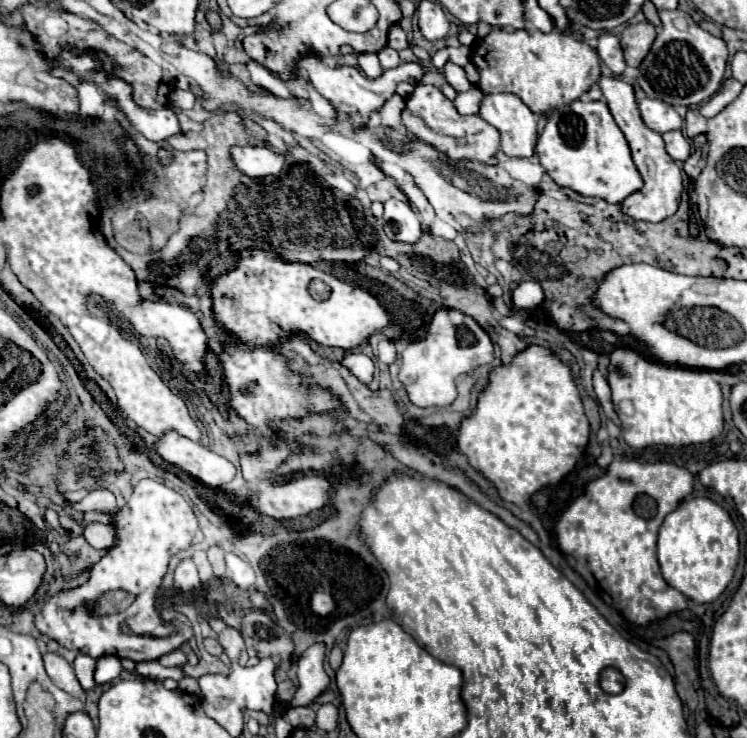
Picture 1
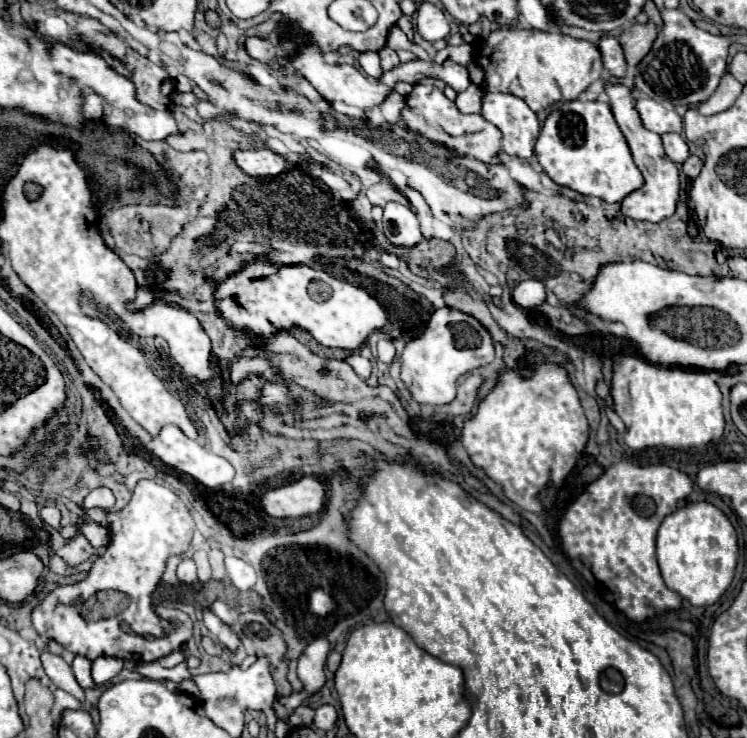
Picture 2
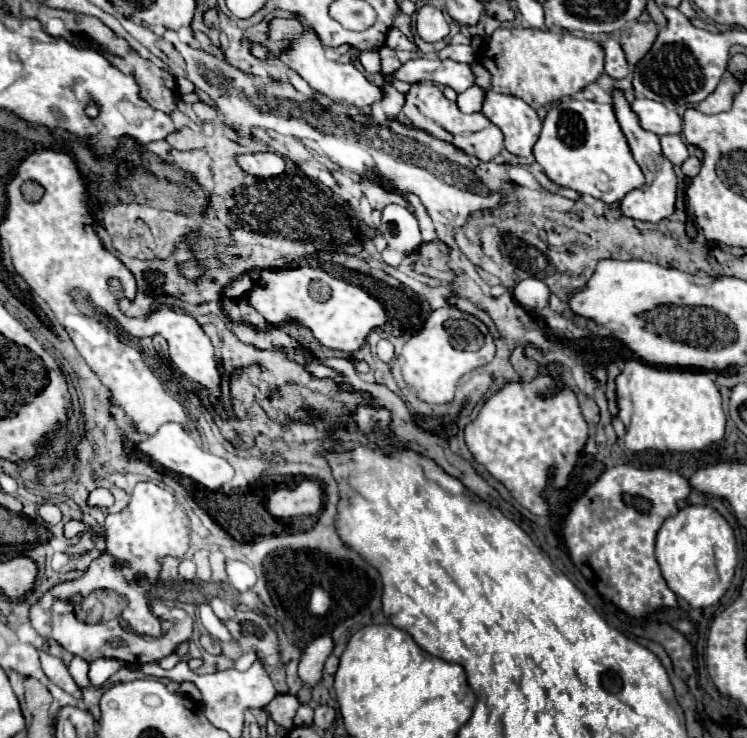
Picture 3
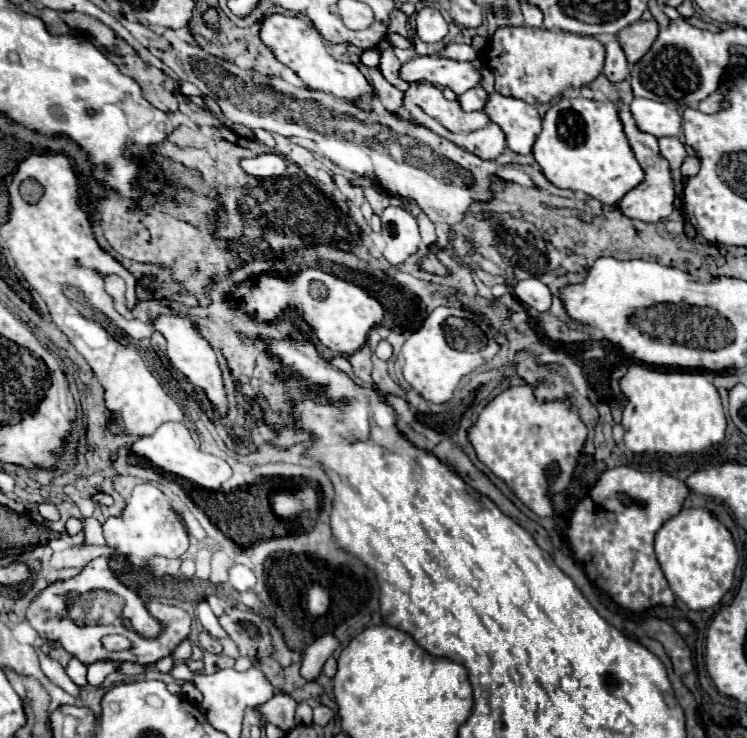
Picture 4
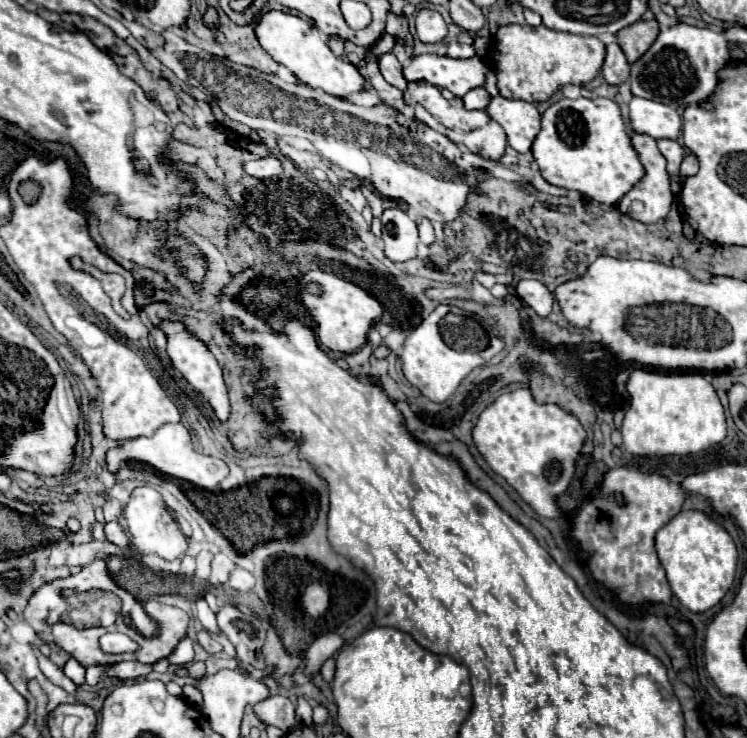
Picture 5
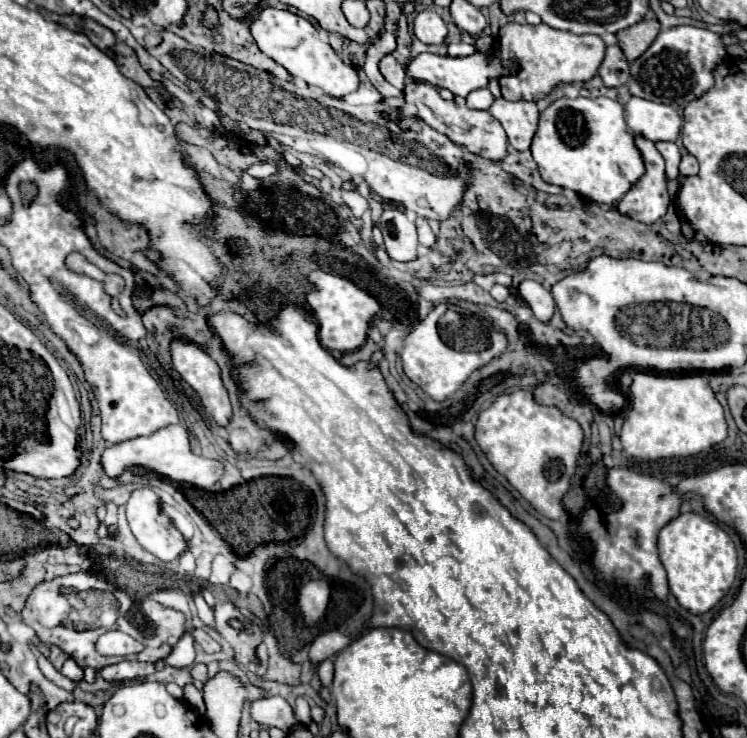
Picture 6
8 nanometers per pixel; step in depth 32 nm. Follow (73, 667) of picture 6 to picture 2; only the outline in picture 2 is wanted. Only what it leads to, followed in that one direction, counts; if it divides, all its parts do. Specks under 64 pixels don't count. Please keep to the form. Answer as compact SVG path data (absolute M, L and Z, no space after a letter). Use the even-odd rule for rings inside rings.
M76 656L74 662L72 662L72 670L74 670L74 676L78 680L78 684L82 688L92 688L94 686L94 680L92 680L92 660L88 660L86 656Z

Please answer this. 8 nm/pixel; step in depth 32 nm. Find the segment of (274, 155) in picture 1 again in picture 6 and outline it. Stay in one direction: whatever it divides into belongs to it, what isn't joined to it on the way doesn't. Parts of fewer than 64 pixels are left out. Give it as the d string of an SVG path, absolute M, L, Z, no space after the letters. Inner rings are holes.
M254 162L246 168L246 172L254 178L268 178L272 174L276 174L280 168L278 168L278 162Z

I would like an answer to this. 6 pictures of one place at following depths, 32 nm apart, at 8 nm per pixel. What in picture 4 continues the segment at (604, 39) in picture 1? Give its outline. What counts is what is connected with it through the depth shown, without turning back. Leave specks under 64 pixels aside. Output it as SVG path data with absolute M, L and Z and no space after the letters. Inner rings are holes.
M616 40L604 44L606 48L606 64L604 64L604 74L608 76L608 80L612 82L620 82L624 78L630 76L630 68L626 62L626 56L620 48L620 44Z

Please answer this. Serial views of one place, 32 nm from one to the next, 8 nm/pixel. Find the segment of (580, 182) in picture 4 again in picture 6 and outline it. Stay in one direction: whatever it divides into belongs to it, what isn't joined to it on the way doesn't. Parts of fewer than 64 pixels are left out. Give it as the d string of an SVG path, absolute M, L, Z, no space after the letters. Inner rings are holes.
M560 98L542 114L532 140L532 156L548 184L576 190L600 202L616 204L644 174L634 136L624 120L624 106L610 98Z

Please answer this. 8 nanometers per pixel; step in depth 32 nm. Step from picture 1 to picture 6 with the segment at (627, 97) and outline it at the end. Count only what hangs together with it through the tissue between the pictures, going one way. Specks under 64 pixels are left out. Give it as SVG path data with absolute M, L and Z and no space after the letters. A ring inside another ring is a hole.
M634 136L634 144L644 158L646 174L618 202L618 210L632 220L652 224L660 220L670 206L664 158L656 150L656 144L644 136Z

